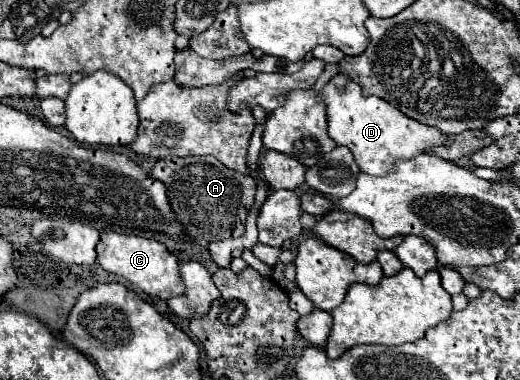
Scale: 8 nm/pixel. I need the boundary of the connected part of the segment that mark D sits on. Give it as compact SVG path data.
M337 74L323 86L321 92L315 92L319 102L323 102L327 112L327 132L335 140L335 144L347 146L361 172L381 176L391 172L391 164L395 158L413 158L431 146L445 144L445 136L427 124L415 122L399 112L395 106L387 104L379 96L365 96L361 86L355 84L349 76Z

